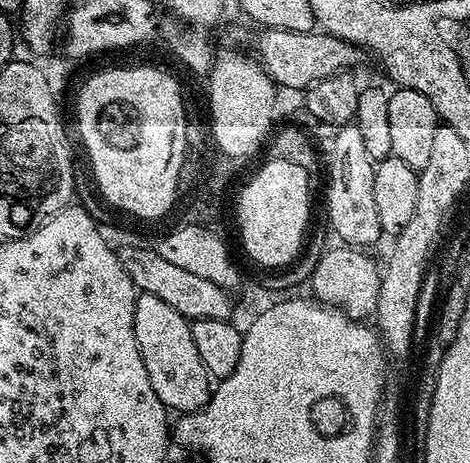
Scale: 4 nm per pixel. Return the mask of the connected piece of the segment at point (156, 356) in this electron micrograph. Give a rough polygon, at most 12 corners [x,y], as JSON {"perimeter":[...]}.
{"perimeter":[[137,294],[134,333],[169,412],[208,404],[191,322]]}

